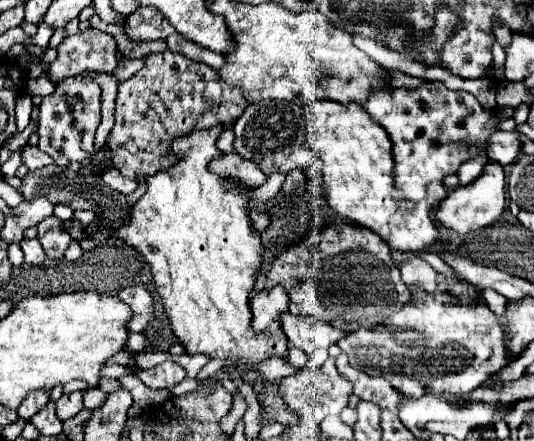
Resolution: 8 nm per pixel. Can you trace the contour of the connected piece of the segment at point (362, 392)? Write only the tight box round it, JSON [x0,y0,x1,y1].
[335,353,401,411]

